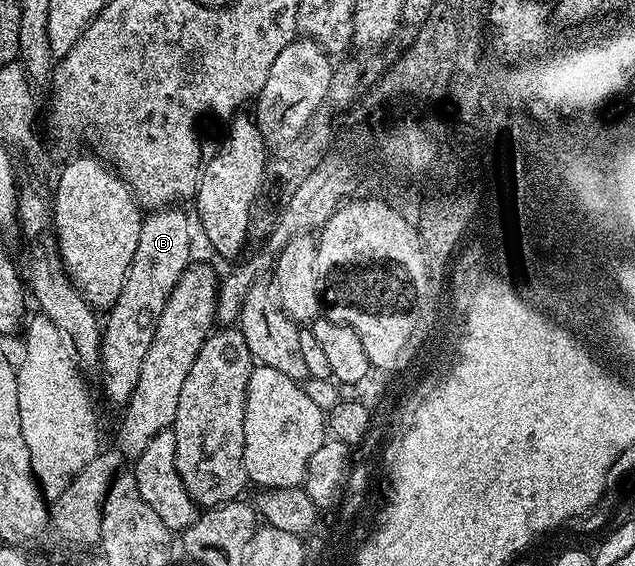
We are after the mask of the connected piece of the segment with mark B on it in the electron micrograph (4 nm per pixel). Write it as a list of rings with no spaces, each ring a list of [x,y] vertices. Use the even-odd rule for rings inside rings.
[[[183,208],[158,209],[141,220],[138,247],[130,262],[126,283],[122,283],[118,299],[114,299],[102,321],[98,374],[104,384],[105,399],[117,407],[127,405],[134,395],[138,375],[142,372],[142,359],[146,359],[146,351],[150,351],[162,307],[166,307],[170,291],[174,291],[178,279],[193,260],[192,229],[188,226],[187,215],[180,209]]]

